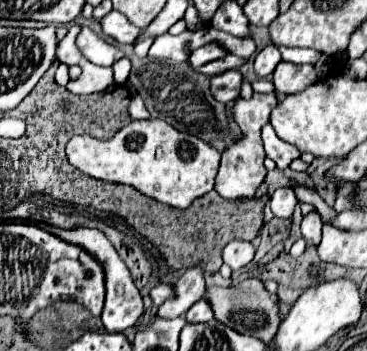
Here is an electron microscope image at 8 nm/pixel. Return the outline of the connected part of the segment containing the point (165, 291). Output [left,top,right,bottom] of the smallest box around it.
[149,283,173,305]

